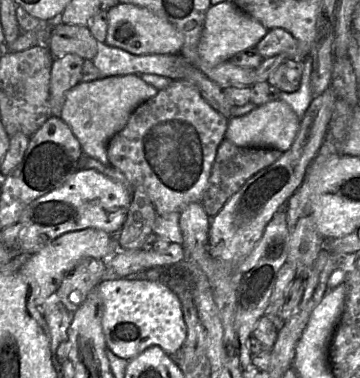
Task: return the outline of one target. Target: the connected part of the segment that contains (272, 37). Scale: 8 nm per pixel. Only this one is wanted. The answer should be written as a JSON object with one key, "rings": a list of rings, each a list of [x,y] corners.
{"rings":[[[282,28],[269,29],[267,34],[255,47],[264,58],[285,54],[288,59],[306,60],[308,51],[301,47],[299,41],[287,30]]]}

